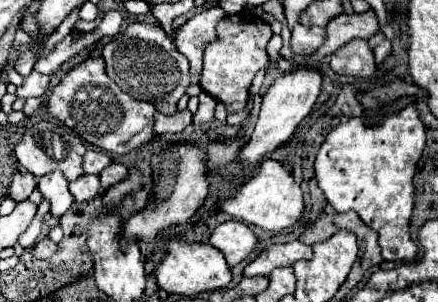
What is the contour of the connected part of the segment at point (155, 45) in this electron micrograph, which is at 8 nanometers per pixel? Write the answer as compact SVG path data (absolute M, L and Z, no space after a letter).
M133 23L115 41L103 45L101 57L105 59L107 75L133 99L155 105L163 115L177 111L177 101L189 87L189 61L177 51L161 27Z

